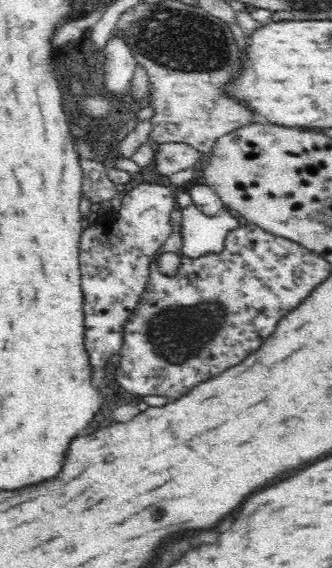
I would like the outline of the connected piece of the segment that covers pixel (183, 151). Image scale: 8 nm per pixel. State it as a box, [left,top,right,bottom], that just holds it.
[155,142,204,180]

